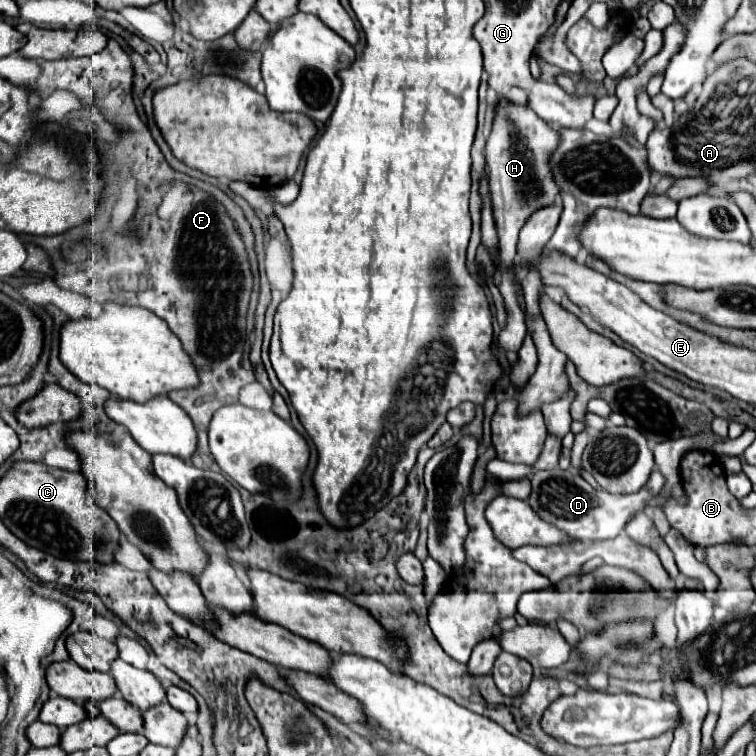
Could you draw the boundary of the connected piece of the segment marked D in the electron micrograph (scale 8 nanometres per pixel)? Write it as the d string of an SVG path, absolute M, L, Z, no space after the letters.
M655 468L647 480L647 484L635 492L635 494L609 494L609 492L597 492L593 490L581 476L573 474L571 470L543 470L535 472L531 476L531 494L527 498L529 506L541 520L557 526L561 532L565 532L573 540L611 540L617 534L621 534L627 520L645 508L645 504L661 492L665 486L665 476Z

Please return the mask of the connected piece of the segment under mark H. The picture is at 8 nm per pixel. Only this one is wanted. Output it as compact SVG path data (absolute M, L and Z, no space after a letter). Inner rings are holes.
M501 98L493 108L491 132L485 144L485 160L487 160L487 178L493 198L493 216L497 216L497 256L501 256L501 264L495 266L493 282L501 290L507 310L507 322L497 336L497 350L501 352L517 352L525 338L525 314L519 304L521 284L515 276L515 246L517 234L525 220L537 212L537 208L545 208L557 202L559 188L553 180L553 172L549 168L549 156L557 150L559 132L543 122L529 104L515 104L507 98Z

